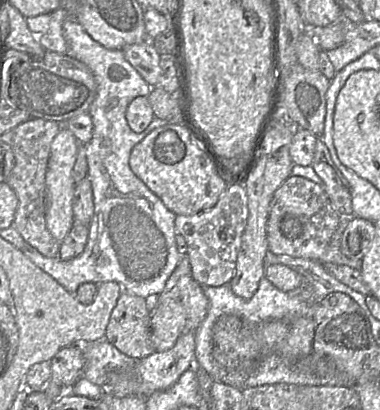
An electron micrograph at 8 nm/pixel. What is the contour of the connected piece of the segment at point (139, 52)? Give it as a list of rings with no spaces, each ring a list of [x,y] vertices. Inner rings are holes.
[[[148,38],[143,42],[128,45],[122,49],[126,60],[138,71],[150,85],[157,86],[160,74],[161,55],[157,52]]]

